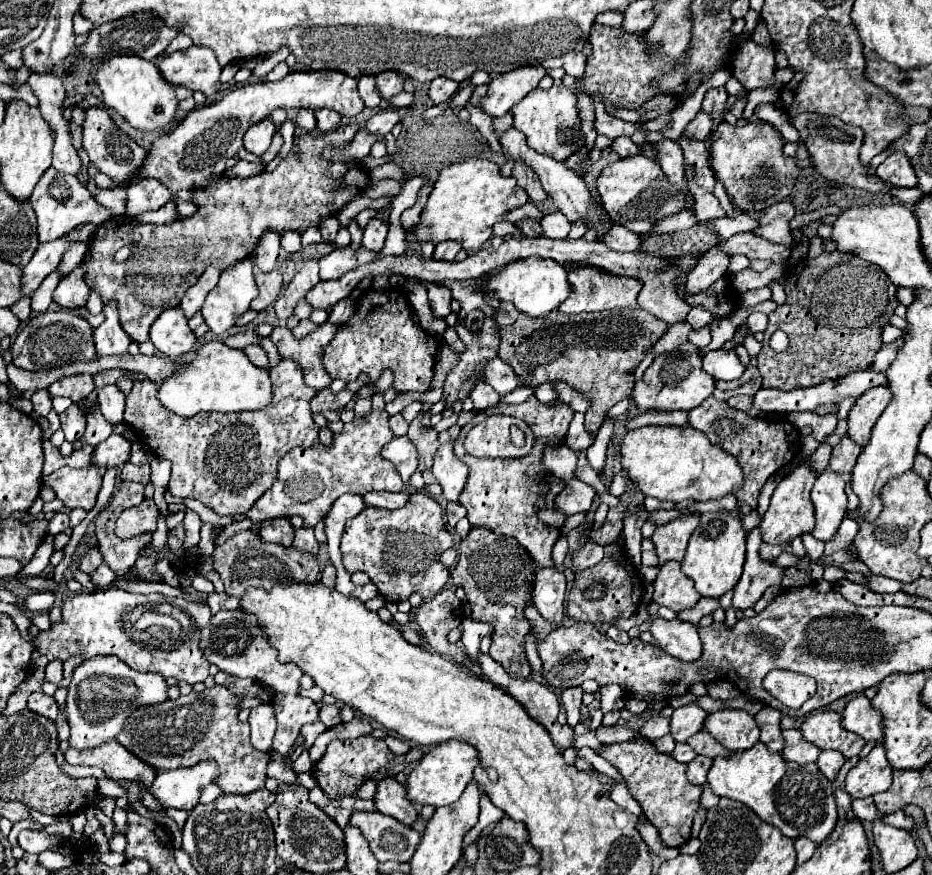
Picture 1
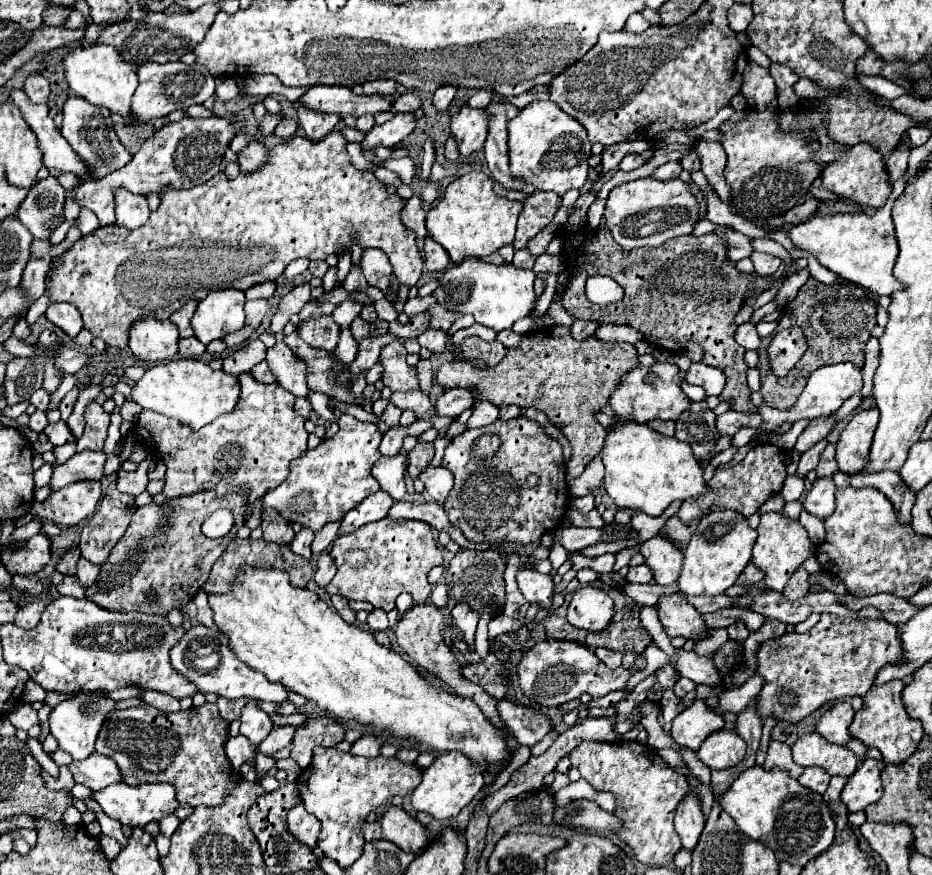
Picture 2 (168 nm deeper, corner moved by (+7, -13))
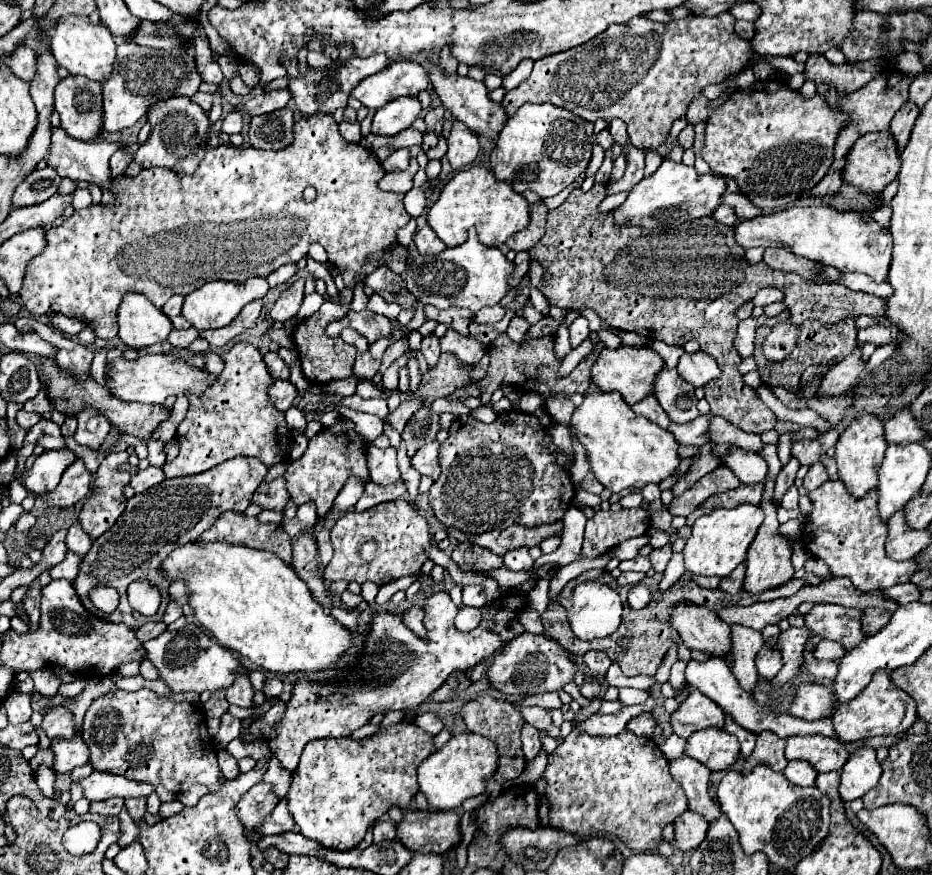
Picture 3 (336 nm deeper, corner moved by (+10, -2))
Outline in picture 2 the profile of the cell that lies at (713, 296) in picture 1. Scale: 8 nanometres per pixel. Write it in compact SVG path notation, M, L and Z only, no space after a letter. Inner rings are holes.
M583 227L577 233L567 233L563 229L559 235L563 239L563 253L569 255L569 267L581 269L579 275L569 283L569 289L563 295L563 307L567 309L567 313L571 313L573 317L579 317L579 319L599 319L601 323L631 325L631 327L639 329L649 343L653 343L655 347L667 349L671 353L683 351L687 341L695 339L705 349L703 361L707 365L719 367L727 375L727 385L725 385L723 393L719 395L719 399L733 401L735 411L745 411L745 413L757 411L757 407L750 400L751 391L745 381L745 373L747 373L747 363L743 359L745 347L741 347L733 339L735 329L737 329L737 323L733 319L735 319L737 311L741 309L741 301L745 301L745 291L749 287L755 287L761 293L761 291L769 289L773 281L767 281L765 277L759 277L759 275L739 273L735 269L735 263L729 263L725 259L725 241L721 237L717 237L717 233L707 233L701 237L685 235L685 237L669 239L665 245L659 245L659 247L643 247L643 249L633 249L629 253L625 253L621 247L617 247L617 243L613 241L613 237L607 229L591 231L587 227ZM589 275L607 275L607 277L615 279L625 289L625 297L619 303L611 303L611 305L591 303L585 297L585 279Z

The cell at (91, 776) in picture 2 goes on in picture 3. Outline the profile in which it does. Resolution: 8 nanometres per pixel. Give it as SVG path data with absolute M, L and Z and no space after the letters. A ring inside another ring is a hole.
M80 736L74 740L52 740L50 750L54 752L54 770L58 774L70 774L72 768L88 762L90 752Z

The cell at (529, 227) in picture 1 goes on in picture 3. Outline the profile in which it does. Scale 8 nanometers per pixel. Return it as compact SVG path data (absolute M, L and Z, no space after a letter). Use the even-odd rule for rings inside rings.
M518 252L518 254L516 254L516 260L514 260L514 276L510 278L510 290L520 284L520 280L522 280L524 274L528 272L528 268L530 268L528 252Z

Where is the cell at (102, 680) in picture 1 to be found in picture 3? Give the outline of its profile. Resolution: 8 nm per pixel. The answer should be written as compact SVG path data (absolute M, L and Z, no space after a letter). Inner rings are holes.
M56 706L52 712L46 712L46 716L42 720L42 730L48 734L48 738L54 738L54 736L72 738L72 736L76 736L76 732L72 728L72 720L74 720L74 716L70 714L68 708Z

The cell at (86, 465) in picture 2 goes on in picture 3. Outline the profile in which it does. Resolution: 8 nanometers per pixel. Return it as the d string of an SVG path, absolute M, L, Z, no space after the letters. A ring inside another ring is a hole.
M52 450L52 452L44 452L42 456L36 458L34 466L20 478L22 486L36 494L38 498L46 496L48 492L52 492L58 482L62 472L76 460L72 450Z

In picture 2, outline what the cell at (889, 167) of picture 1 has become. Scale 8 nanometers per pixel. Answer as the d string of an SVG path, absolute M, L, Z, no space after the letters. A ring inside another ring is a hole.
M907 135L903 139L903 143L893 151L893 155L885 161L887 163L887 175L889 175L889 183L893 185L897 179L903 179L907 173L907 157L909 157L909 149L905 147Z

